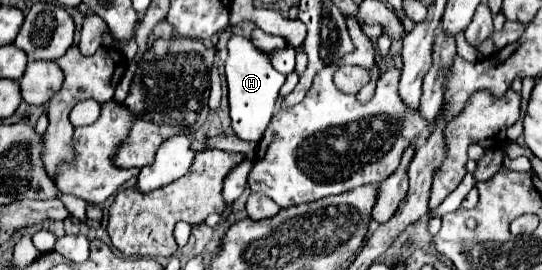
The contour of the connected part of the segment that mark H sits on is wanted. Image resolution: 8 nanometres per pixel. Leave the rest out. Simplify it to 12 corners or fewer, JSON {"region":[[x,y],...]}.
{"region":[[239,34],[225,76],[231,126],[259,142],[285,74]]}

